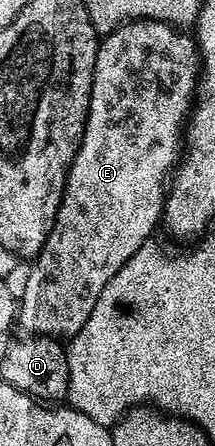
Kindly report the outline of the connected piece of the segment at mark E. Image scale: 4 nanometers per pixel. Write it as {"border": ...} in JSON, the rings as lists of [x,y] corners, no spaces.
{"border":[[[134,20],[117,27],[99,42],[92,93],[90,94],[90,112],[86,118],[86,132],[82,135],[82,141],[78,144],[78,152],[70,166],[64,197],[60,201],[60,209],[54,227],[50,230],[50,236],[44,249],[38,254],[38,258],[33,260],[31,267],[34,268],[31,269],[30,276],[26,279],[26,288],[20,291],[20,306],[16,323],[19,328],[22,326],[26,330],[23,332],[27,336],[63,337],[62,335],[66,335],[65,337],[72,337],[76,334],[84,325],[84,321],[88,321],[100,293],[104,293],[104,285],[108,285],[108,281],[112,281],[112,277],[116,277],[116,273],[120,273],[122,266],[153,236],[150,234],[154,231],[154,225],[159,224],[162,216],[164,188],[167,186],[168,176],[182,151],[182,132],[196,93],[196,68],[199,63],[197,42],[185,30],[175,29],[169,23]]]}

